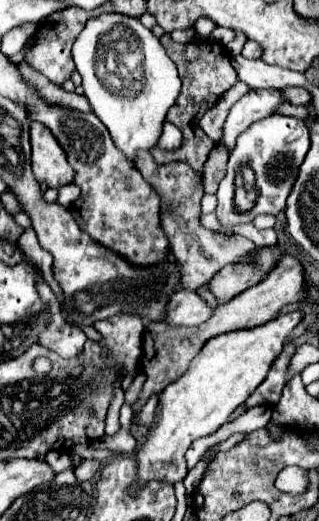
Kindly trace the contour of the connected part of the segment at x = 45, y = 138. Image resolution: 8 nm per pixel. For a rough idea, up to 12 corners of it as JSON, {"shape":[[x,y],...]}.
{"shape":[[31,122],[31,164],[39,182],[73,182],[65,150]]}

